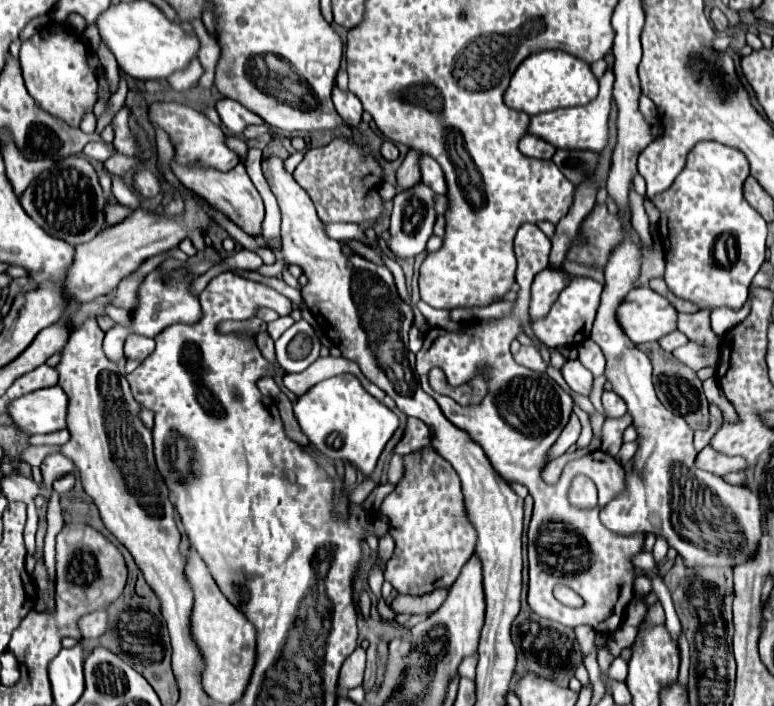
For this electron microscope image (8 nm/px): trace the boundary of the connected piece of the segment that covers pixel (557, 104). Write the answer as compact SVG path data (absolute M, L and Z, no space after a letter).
M546 50L528 56L516 68L508 90L504 92L504 104L532 116L558 108L582 106L592 102L596 96L598 96L598 80L590 72L590 66L586 66L582 60L562 50Z

